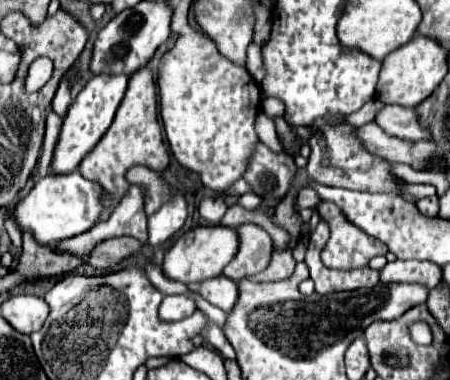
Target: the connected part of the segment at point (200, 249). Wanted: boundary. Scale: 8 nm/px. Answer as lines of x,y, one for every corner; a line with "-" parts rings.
198,226
198,228
192,228
190,232
182,234
172,244
172,248
164,256
162,270
168,278
180,280
184,284
216,278
224,272
226,264
236,256
238,248
240,246
238,246
238,238
236,238
234,228
228,228
228,226

